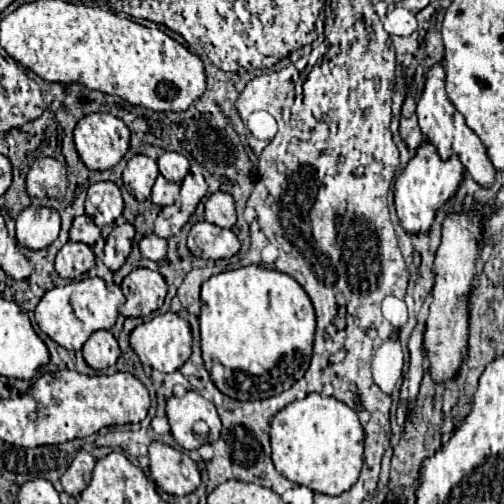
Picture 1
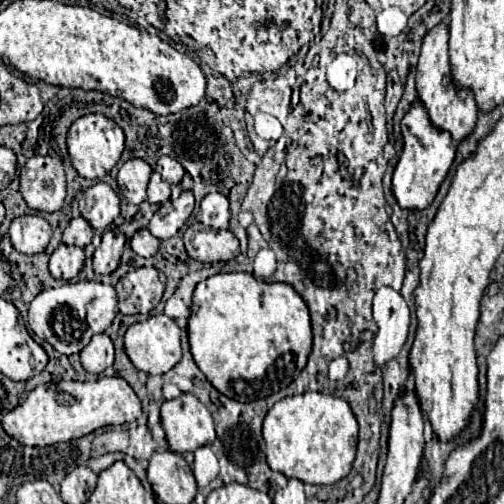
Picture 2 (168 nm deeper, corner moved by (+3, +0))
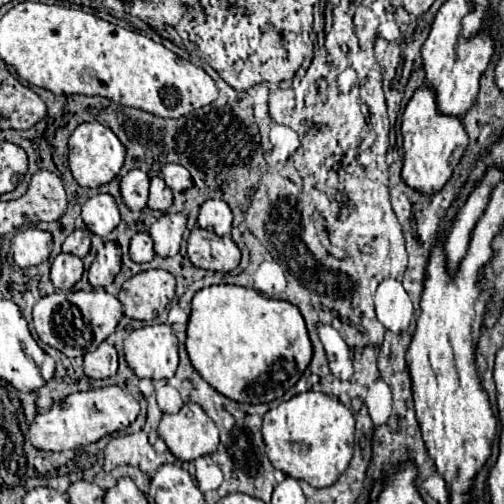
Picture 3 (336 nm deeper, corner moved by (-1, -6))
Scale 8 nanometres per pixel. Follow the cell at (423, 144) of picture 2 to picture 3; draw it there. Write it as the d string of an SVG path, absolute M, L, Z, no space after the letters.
M419 87L403 113L401 133L403 133L403 171L401 179L415 191L423 195L435 195L449 181L453 167L463 157L469 143L463 123L455 117L439 115L435 111L435 93L427 87Z

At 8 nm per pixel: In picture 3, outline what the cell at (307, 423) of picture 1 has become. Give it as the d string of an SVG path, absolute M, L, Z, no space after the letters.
M299 393L293 399L269 409L263 417L265 453L275 469L287 477L307 481L311 487L329 487L337 483L349 467L355 449L353 413L325 393Z

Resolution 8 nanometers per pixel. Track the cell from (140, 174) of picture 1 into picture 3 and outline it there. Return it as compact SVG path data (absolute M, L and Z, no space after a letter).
M141 169L129 171L121 179L121 195L125 205L131 211L141 211L147 207L147 197L149 197L149 175L143 173Z

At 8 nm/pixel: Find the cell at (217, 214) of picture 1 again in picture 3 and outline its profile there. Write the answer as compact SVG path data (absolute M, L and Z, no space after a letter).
M209 199L201 205L201 213L199 213L199 227L201 229L209 229L215 231L217 235L229 235L231 233L231 209L223 199Z

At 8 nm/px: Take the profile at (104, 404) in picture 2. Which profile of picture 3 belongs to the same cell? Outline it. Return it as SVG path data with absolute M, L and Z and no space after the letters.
M107 385L101 389L89 389L83 393L67 395L63 401L53 403L49 411L37 413L29 425L29 441L35 449L43 451L67 451L79 445L89 445L101 437L127 429L139 415L139 403L117 385Z

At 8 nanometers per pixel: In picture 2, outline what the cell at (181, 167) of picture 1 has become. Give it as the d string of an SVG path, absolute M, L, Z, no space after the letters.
M159 157L155 171L157 171L165 181L175 183L175 185L177 185L177 183L183 179L183 175L185 175L183 165L181 165L179 161L171 159L171 157Z

